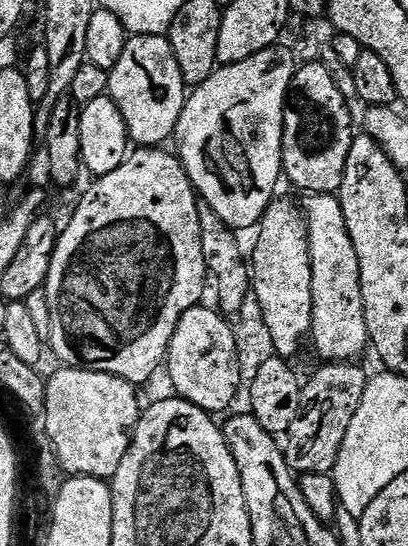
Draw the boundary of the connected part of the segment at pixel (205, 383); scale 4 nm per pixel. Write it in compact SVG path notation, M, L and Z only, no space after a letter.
M204 304L195 306L181 317L178 328L168 345L166 371L168 370L168 378L172 381L173 388L176 389L173 391L179 397L206 412L213 412L212 410L226 409L235 400L236 389L240 386L240 358L236 355L238 343L233 323L215 309L207 310L206 306Z

